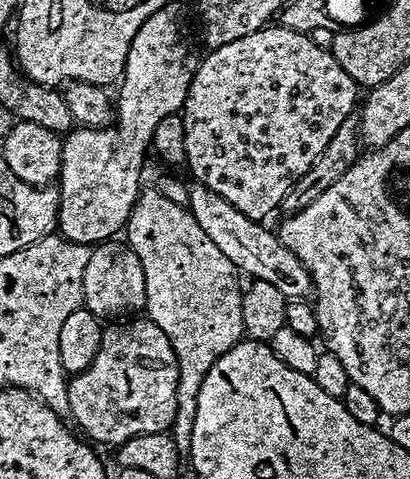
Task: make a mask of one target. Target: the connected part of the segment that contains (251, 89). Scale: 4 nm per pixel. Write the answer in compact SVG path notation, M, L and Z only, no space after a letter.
M269 24L264 29L254 32L250 36L242 36L242 40L234 40L234 44L226 44L222 48L205 53L205 58L196 67L196 73L189 84L188 96L182 107L184 127L186 128L186 166L192 169L192 178L202 183L210 192L218 192L222 200L230 200L238 212L257 220L267 219L267 214L275 206L279 207L288 195L288 189L301 178L322 156L322 148L330 144L334 132L342 128L342 120L346 120L357 109L356 93L358 87L355 80L346 76L346 68L338 64L338 60L332 55L331 50L318 48L314 40L307 33L298 30L287 30L282 24Z

